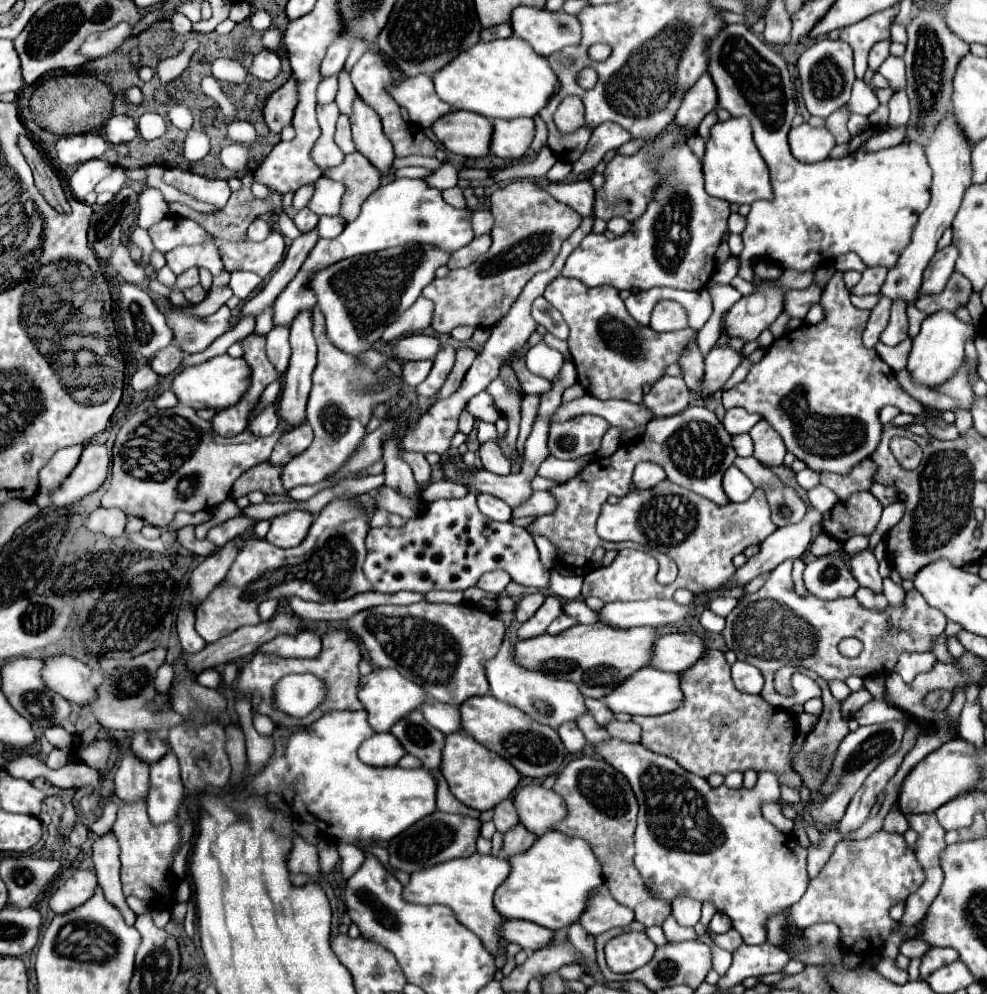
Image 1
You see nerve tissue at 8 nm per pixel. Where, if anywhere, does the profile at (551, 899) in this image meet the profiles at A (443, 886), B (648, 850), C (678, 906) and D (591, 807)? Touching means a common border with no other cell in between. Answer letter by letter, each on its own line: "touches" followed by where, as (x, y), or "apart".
A: touches (497, 888)
B: apart
C: apart
D: touches (589, 847)

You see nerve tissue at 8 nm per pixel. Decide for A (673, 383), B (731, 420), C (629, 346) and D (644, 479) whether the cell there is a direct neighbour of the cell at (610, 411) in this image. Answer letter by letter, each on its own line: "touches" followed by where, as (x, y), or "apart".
A: touches (649, 408)
B: apart
C: touches (612, 398)
D: apart

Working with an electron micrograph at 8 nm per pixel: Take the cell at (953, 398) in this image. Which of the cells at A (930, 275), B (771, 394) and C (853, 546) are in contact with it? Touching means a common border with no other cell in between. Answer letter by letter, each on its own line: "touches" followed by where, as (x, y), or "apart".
A: apart
B: touches (908, 393)
C: apart

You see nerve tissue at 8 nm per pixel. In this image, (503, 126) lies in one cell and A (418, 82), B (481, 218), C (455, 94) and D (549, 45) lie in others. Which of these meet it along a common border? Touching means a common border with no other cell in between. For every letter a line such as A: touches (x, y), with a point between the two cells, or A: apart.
A: apart
B: apart
C: touches (512, 118)
D: apart

